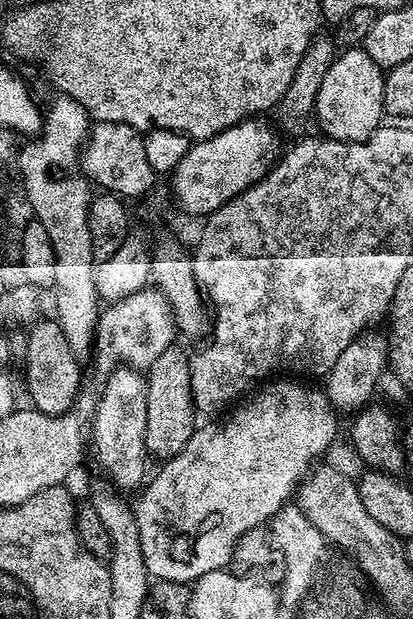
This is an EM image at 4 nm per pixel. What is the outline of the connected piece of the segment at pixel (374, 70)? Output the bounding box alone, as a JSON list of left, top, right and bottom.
[313,47,385,141]

